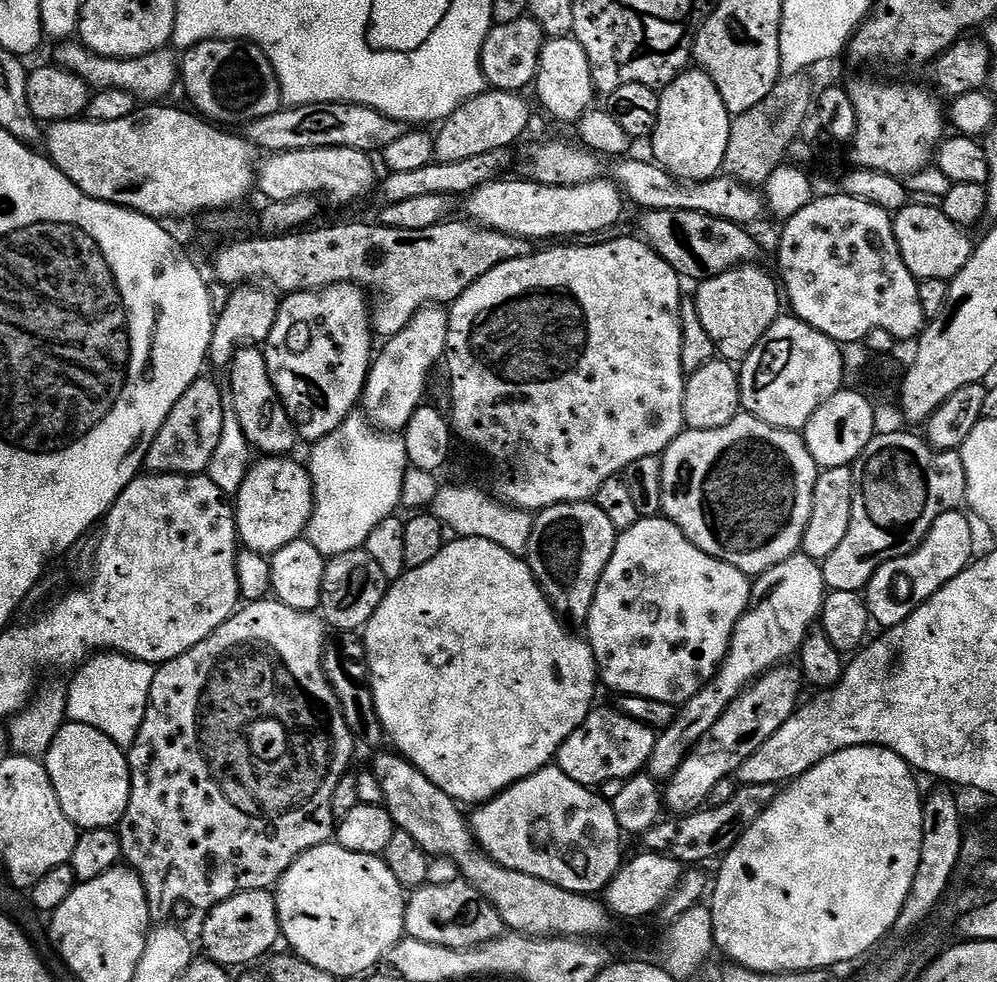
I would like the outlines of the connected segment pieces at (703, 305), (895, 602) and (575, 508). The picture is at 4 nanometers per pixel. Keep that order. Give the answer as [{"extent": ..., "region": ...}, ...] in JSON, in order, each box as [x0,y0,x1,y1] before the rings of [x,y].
[{"extent":[694,266,782,362],"region":[[[732,266],[722,274],[709,276],[694,292],[698,318],[702,318],[702,326],[706,326],[719,359],[729,362],[743,362],[750,350],[762,342],[762,334],[782,315],[782,292],[773,273],[771,276],[760,268],[748,267]]]},{"extent":[866,510,974,630],"region":[[[957,510],[942,514],[938,522],[926,534],[926,538],[910,554],[894,558],[880,567],[870,578],[866,589],[868,614],[873,621],[887,630],[906,622],[918,606],[922,606],[946,582],[950,582],[962,569],[968,567],[974,559],[972,553],[973,521]]]},{"extent":[526,500,618,634],"region":[[[579,500],[573,504],[555,504],[543,509],[533,522],[526,551],[526,559],[534,578],[552,603],[552,609],[560,617],[560,623],[573,634],[580,634],[587,629],[590,618],[590,606],[594,602],[594,594],[598,590],[598,582],[606,570],[606,562],[610,562],[610,554],[614,554],[618,527],[608,517],[604,508],[599,508],[596,502]]]}]

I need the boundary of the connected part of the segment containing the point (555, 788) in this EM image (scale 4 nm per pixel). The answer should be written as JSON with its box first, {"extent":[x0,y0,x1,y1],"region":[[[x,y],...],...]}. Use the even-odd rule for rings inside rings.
{"extent":[486,766,622,893],"region":[[[557,766],[512,784],[486,805],[488,855],[495,864],[542,878],[562,890],[603,893],[622,867],[622,829],[611,803],[598,792],[574,782]]]}

